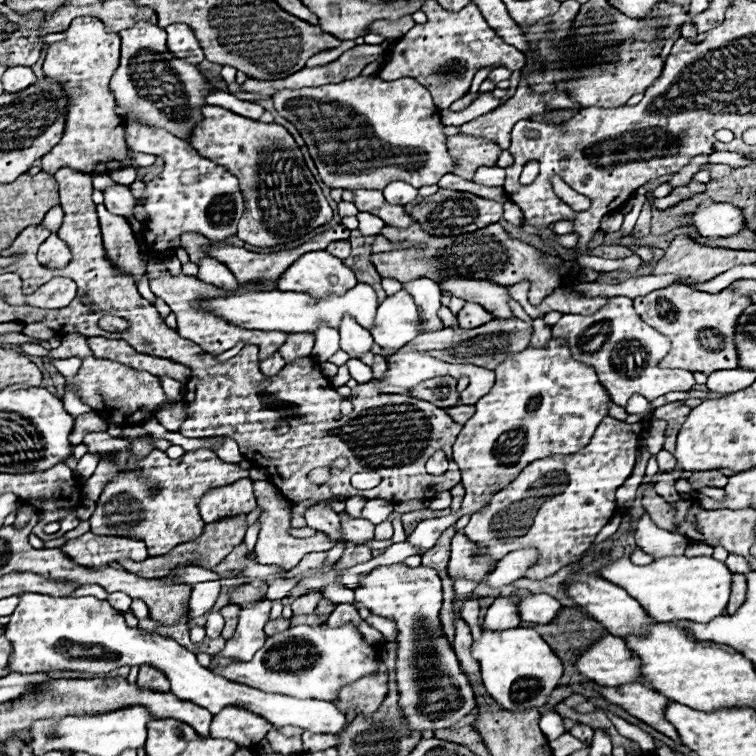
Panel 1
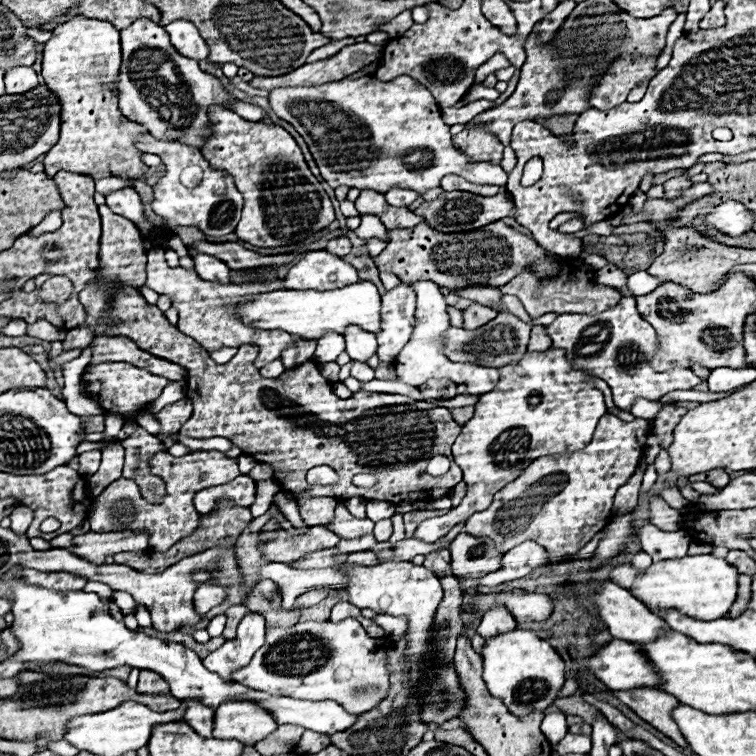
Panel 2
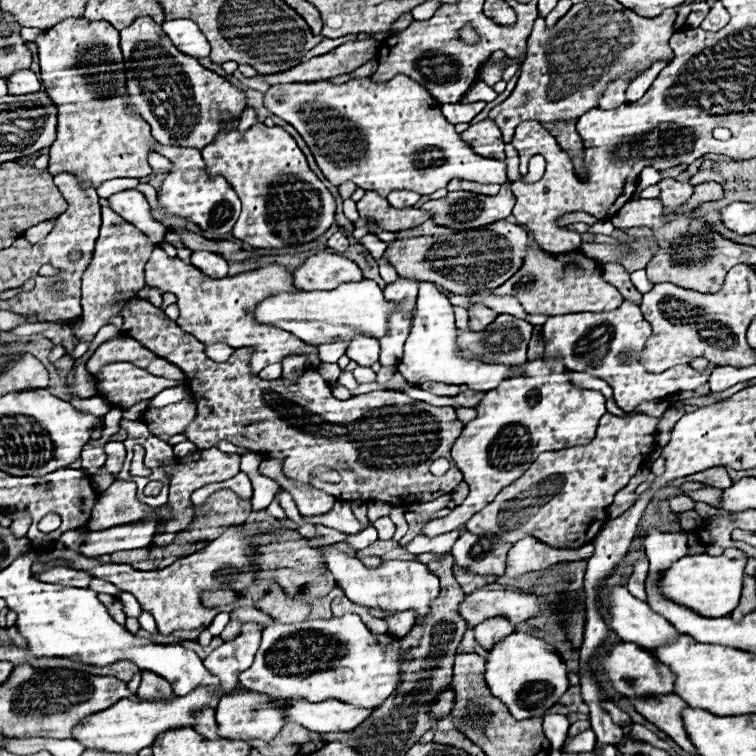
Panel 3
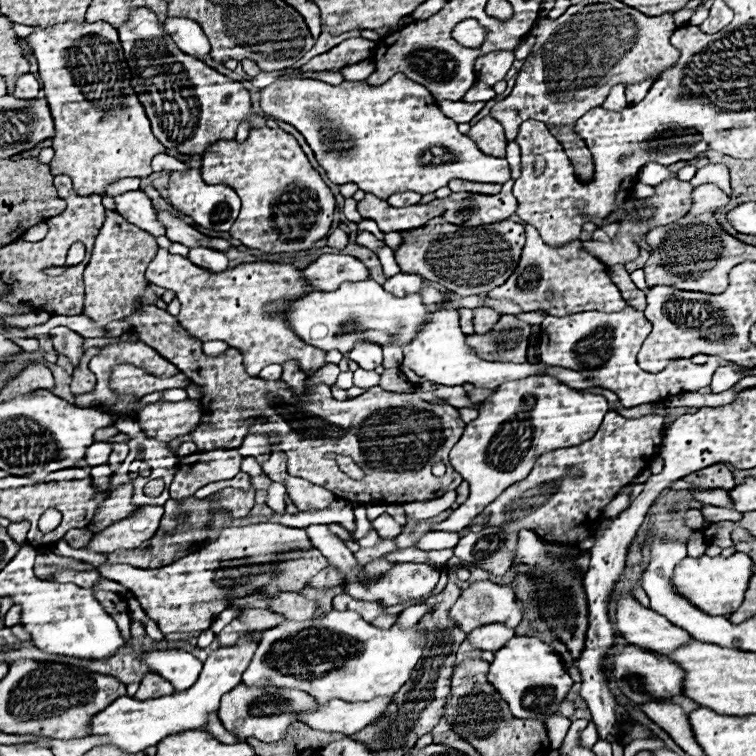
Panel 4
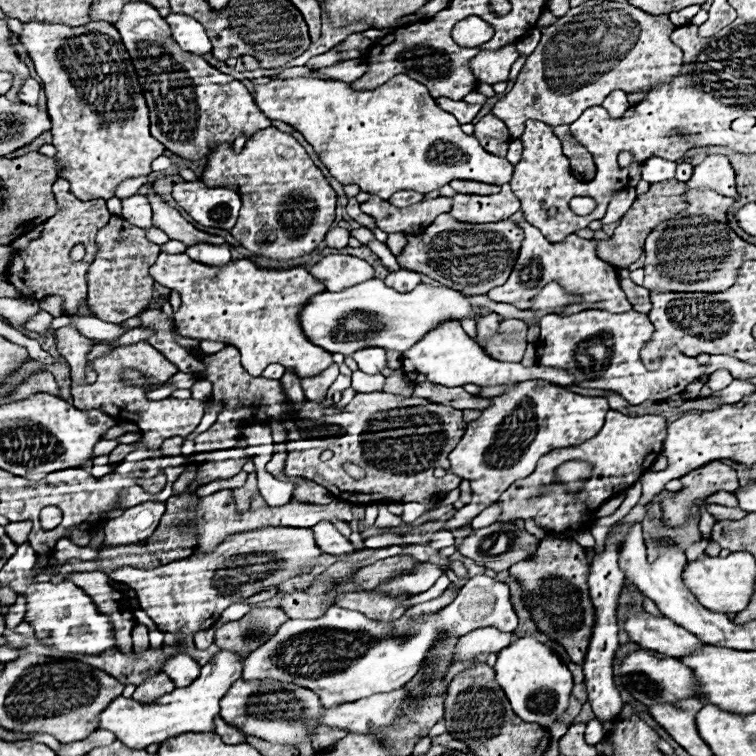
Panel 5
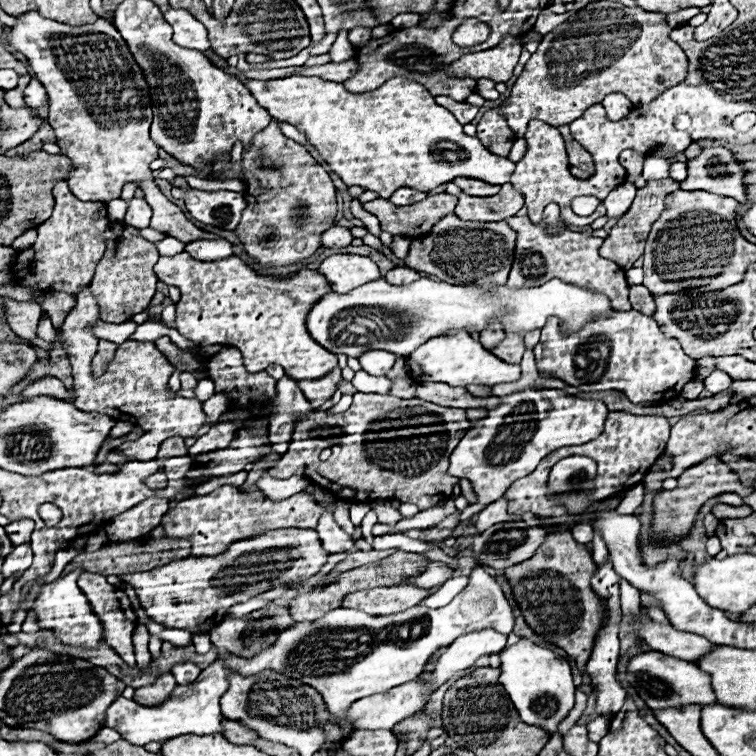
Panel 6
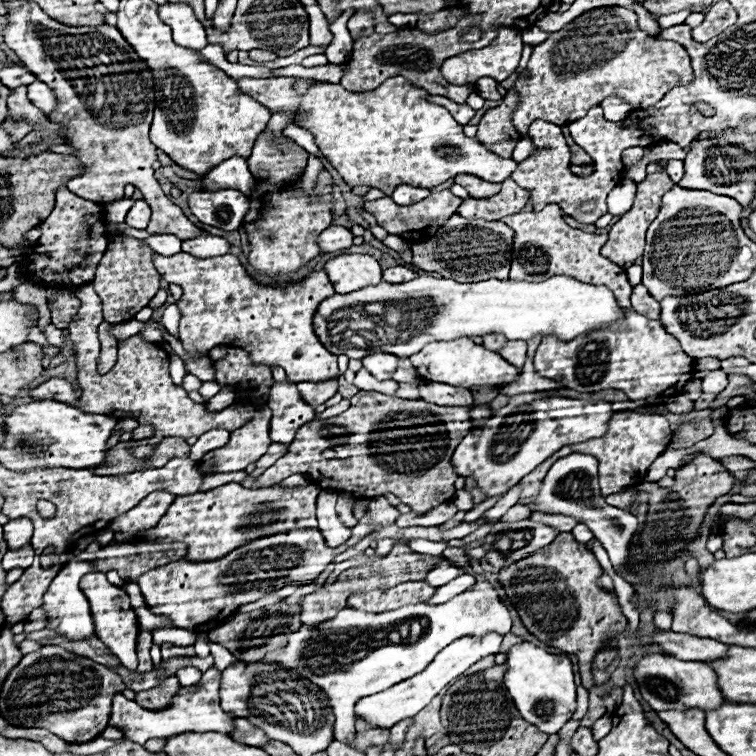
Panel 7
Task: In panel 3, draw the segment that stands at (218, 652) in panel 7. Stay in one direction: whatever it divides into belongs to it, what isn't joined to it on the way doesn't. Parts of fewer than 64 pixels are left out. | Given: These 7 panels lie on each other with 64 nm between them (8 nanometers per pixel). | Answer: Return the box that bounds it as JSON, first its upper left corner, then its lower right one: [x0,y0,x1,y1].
[240,590,544,708]

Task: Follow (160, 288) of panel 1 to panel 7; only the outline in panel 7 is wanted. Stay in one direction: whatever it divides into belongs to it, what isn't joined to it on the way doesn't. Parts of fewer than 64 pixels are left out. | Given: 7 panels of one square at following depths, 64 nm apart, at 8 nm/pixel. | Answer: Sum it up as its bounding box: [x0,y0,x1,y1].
[154,252,338,382]

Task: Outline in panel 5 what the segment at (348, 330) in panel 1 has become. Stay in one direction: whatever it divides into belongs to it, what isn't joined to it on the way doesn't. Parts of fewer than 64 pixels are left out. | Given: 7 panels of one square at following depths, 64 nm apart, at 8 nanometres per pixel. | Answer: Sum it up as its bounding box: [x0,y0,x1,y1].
[352,346,386,374]

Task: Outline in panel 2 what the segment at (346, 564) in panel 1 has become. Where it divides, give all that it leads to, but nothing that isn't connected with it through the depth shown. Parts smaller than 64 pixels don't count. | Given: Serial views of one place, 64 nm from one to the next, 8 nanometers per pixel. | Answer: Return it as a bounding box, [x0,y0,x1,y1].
[346,550,378,566]

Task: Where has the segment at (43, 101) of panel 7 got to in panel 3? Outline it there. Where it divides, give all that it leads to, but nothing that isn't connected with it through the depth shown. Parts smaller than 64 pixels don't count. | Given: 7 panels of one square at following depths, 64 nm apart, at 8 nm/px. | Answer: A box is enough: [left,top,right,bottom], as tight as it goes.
[6,68,40,96]

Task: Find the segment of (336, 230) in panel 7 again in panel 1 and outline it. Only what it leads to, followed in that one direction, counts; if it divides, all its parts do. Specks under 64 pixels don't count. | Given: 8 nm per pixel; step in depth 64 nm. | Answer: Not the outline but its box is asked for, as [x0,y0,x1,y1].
[326,242,350,260]

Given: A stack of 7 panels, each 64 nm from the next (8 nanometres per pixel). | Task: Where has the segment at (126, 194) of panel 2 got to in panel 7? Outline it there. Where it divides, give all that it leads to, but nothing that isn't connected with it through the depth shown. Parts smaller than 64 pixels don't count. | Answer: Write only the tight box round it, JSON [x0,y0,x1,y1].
[126,200,150,230]

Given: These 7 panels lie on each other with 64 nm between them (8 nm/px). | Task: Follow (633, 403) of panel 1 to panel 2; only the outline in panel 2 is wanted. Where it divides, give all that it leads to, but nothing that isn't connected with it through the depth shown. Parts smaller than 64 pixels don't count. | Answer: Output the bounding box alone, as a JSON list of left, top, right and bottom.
[630,398,662,420]

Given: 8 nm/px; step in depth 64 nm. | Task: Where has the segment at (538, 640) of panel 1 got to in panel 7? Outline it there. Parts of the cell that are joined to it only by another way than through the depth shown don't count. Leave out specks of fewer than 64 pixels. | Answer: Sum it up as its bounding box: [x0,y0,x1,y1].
[504,642,576,734]

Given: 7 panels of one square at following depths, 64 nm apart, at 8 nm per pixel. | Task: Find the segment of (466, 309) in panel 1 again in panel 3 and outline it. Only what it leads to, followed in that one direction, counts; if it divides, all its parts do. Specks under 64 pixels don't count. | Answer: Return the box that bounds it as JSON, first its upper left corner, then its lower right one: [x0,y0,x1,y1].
[468,304,496,330]

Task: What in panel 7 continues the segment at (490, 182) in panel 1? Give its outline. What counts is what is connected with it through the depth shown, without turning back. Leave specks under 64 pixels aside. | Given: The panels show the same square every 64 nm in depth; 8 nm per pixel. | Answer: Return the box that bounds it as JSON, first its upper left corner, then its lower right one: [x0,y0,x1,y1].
[238,76,518,196]

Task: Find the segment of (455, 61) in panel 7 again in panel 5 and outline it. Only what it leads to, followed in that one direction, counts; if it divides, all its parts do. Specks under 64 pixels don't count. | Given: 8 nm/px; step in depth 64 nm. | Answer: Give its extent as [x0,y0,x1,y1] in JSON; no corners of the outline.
[470,46,516,84]

